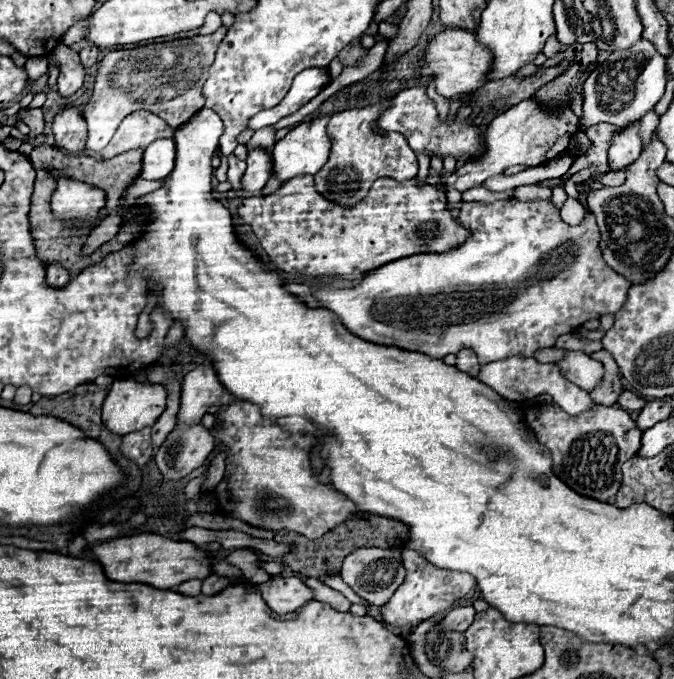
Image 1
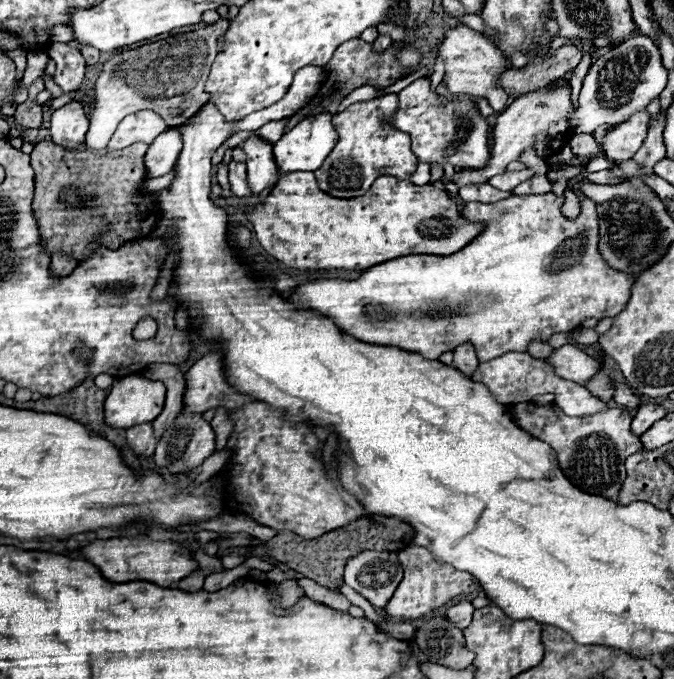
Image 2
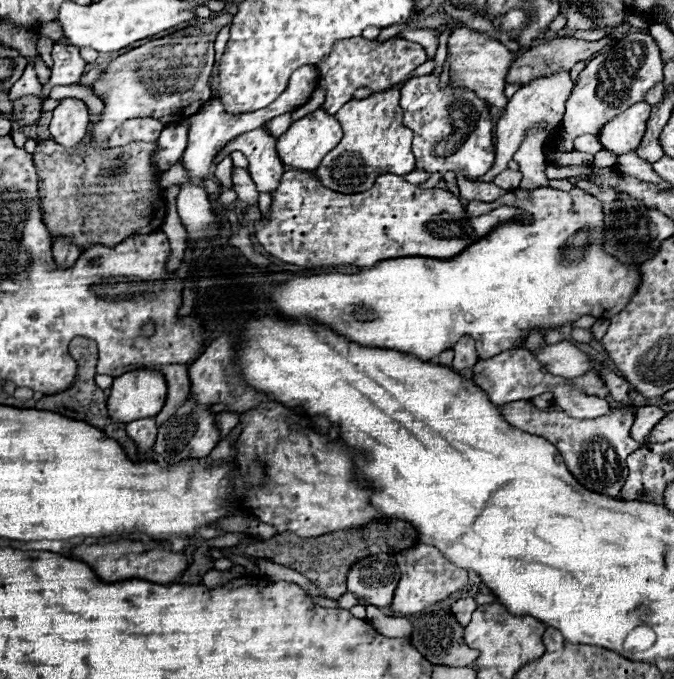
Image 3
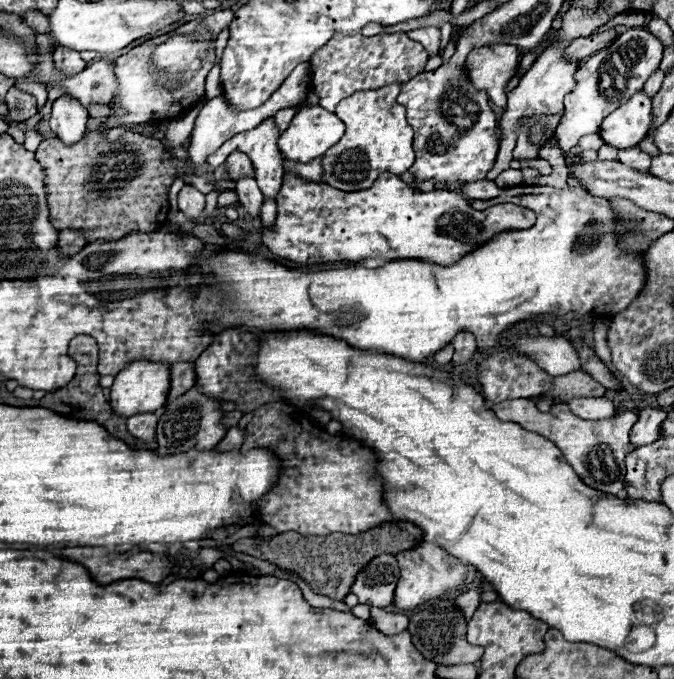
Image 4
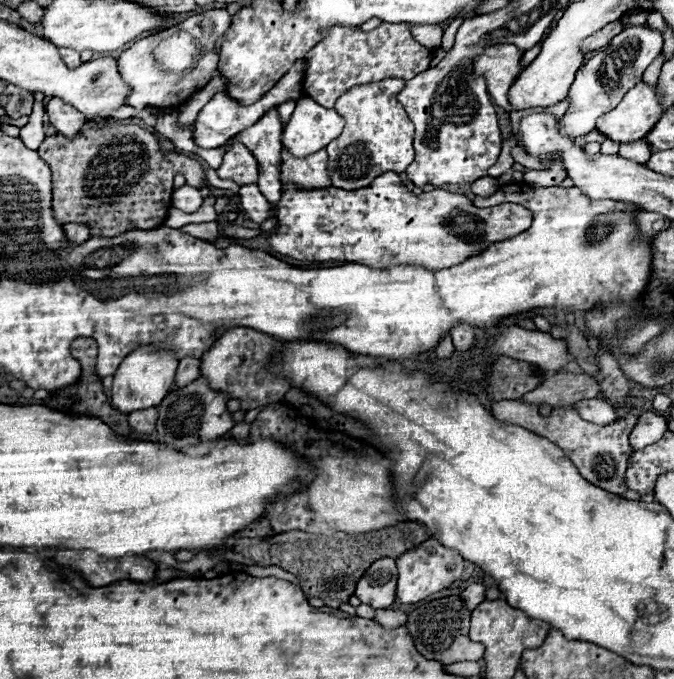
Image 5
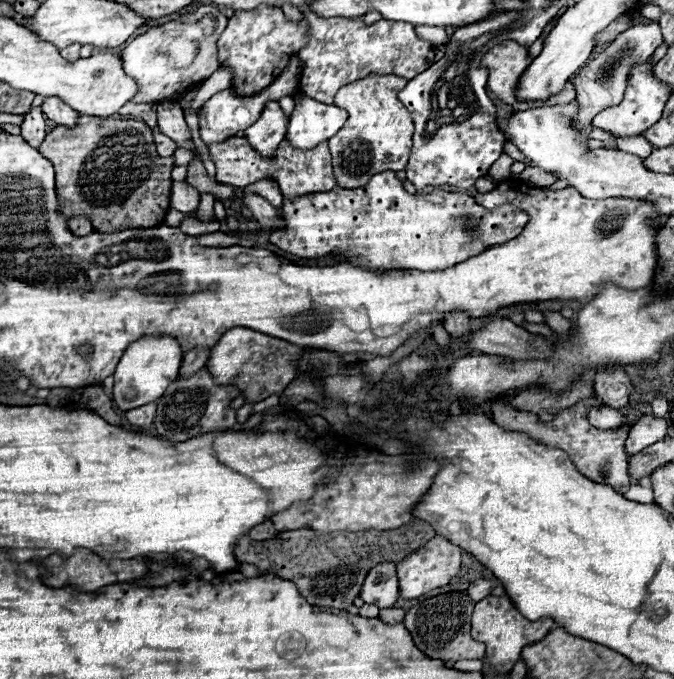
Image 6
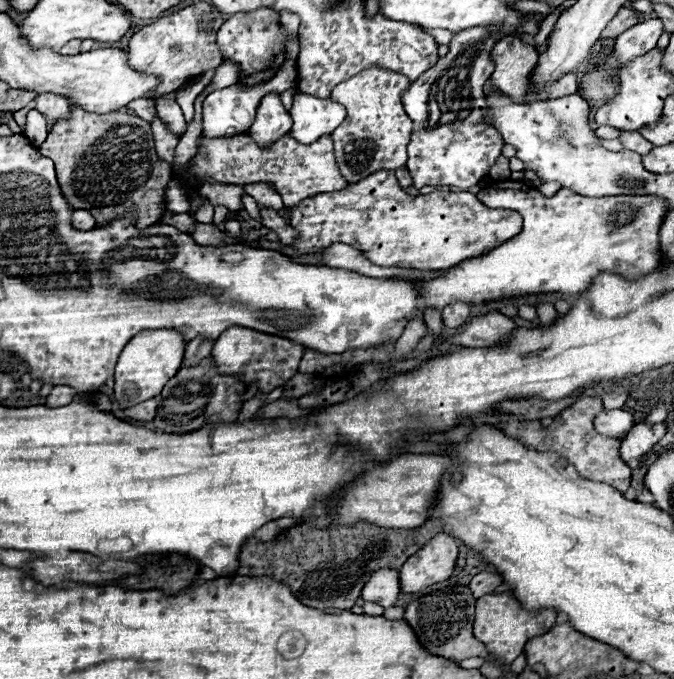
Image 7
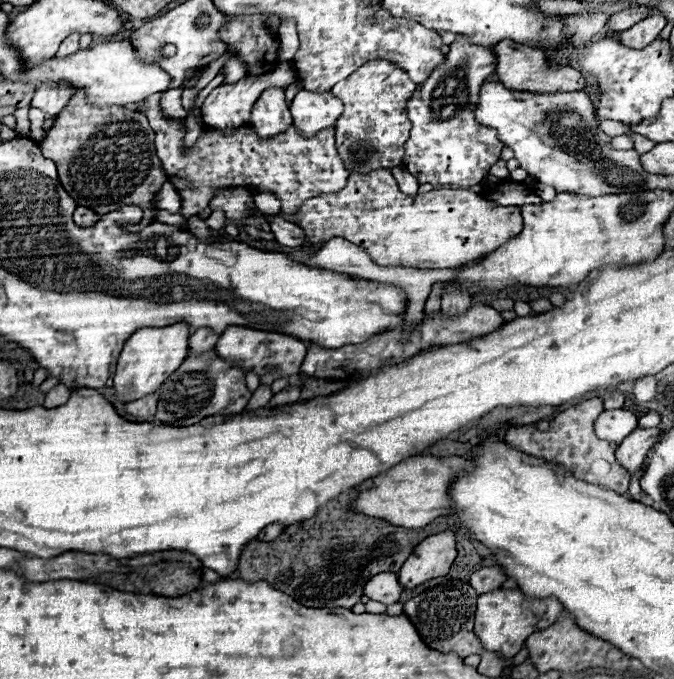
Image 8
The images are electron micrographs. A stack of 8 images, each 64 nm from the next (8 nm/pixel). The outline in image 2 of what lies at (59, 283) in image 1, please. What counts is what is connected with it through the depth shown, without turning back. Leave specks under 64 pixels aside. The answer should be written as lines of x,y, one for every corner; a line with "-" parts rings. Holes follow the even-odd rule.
54,252
52,254
52,266
50,266
50,270
52,270
54,276
64,276
64,274
72,272
76,266
78,266
78,260
74,260
72,256
68,256
64,252

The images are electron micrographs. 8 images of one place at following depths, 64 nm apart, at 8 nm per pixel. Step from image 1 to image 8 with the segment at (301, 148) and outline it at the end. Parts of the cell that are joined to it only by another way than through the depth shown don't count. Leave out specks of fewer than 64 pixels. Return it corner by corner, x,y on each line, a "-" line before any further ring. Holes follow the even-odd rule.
300,90
290,104
294,124
306,136
316,134
326,126
334,126
342,110
344,110
342,100
338,100
332,92

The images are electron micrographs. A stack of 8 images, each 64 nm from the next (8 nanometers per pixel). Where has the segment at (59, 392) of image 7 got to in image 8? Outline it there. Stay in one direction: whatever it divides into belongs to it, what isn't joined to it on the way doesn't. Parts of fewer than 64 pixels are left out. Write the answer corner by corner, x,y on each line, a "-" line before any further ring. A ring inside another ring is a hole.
58,384
54,386
48,394
46,394
46,400
44,400
44,406
46,408
56,408
56,406
62,406
70,396
70,388
64,386
64,384

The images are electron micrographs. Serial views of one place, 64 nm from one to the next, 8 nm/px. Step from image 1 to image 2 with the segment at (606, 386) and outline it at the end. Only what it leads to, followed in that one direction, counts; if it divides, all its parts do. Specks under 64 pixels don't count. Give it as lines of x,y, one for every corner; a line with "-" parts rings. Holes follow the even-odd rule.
604,366
596,376
592,376
584,388
588,388
592,392
592,396
600,398
602,402
608,402
612,400
614,396
614,388
612,388
612,382
610,382
610,366

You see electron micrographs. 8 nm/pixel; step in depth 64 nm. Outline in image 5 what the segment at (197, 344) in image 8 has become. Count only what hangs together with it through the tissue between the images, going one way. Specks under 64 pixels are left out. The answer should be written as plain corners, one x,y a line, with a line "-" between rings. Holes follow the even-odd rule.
186,356
180,360
180,366
176,370
176,386
186,386
186,382
192,382
200,374
200,358

